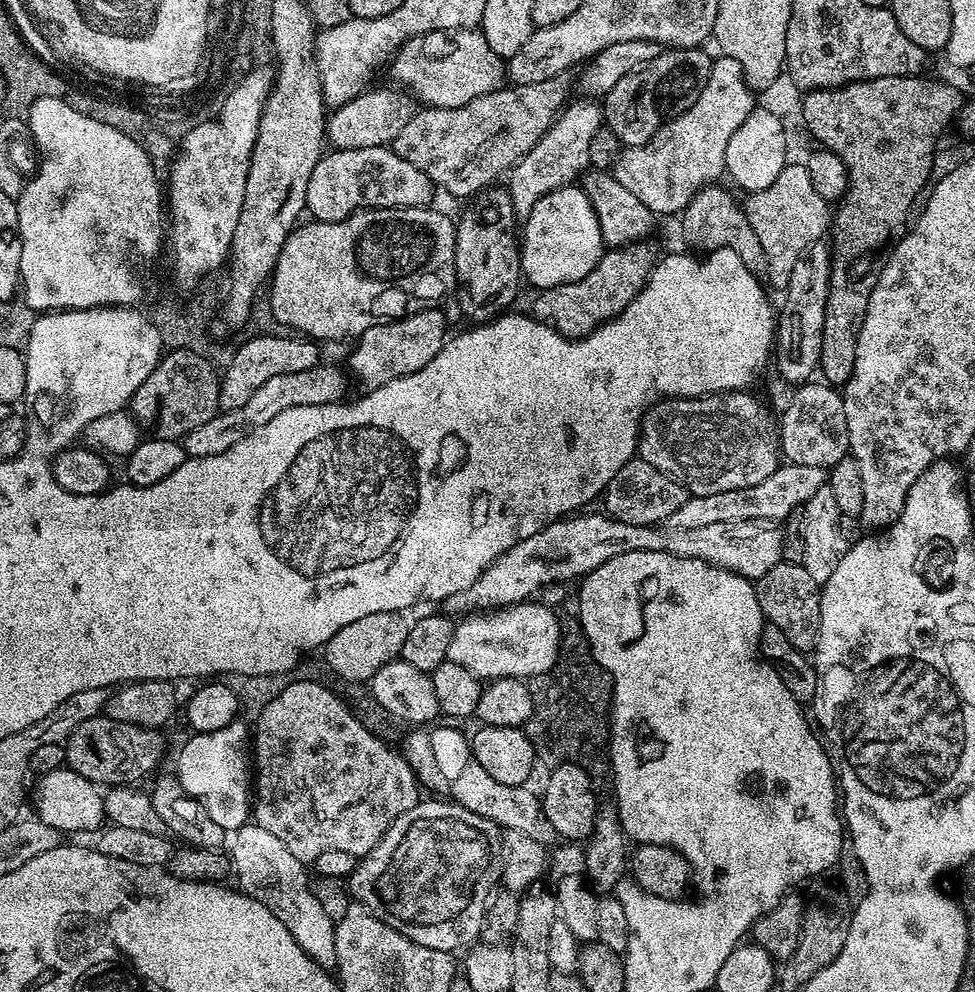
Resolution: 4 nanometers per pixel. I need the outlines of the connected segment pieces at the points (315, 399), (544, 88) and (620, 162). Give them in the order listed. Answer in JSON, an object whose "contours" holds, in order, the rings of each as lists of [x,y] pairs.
{"contours":[[[[321,362],[310,370],[298,370],[294,374],[277,374],[267,380],[259,390],[240,408],[229,412],[223,410],[216,413],[210,422],[198,426],[198,430],[190,430],[182,443],[189,457],[210,458],[214,454],[222,454],[234,446],[234,442],[242,442],[254,430],[266,426],[266,422],[274,419],[274,414],[282,414],[282,410],[290,410],[290,406],[318,406],[319,404],[335,404],[348,388],[349,377],[343,367],[335,368],[332,364]]],[[[568,72],[558,74],[554,78],[546,78],[546,82],[533,84],[512,84],[501,86],[490,94],[482,94],[482,98],[474,98],[474,102],[466,102],[466,106],[457,108],[421,107],[398,130],[398,138],[394,138],[390,145],[398,158],[406,158],[413,166],[418,166],[422,174],[432,179],[437,189],[445,188],[452,196],[475,197],[493,182],[505,175],[516,163],[540,141],[542,134],[550,130],[557,116],[564,111],[569,103],[568,91],[574,88],[574,80]]],[[[717,55],[712,61],[712,77],[698,102],[681,116],[674,116],[664,123],[650,142],[633,148],[625,147],[612,165],[610,175],[618,178],[630,194],[646,202],[651,212],[661,217],[671,212],[683,213],[694,194],[715,185],[719,181],[716,179],[725,175],[726,146],[730,146],[734,130],[746,122],[753,107],[754,92],[744,80],[742,66],[738,66],[734,58]]]]}

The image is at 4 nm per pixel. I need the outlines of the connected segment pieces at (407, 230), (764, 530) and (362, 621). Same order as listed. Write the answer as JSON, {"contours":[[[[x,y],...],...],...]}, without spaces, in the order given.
{"contours":[[[[435,207],[423,208],[361,208],[353,212],[344,220],[338,222],[322,222],[312,220],[308,224],[301,223],[293,228],[282,246],[282,254],[278,254],[276,269],[272,271],[270,289],[272,288],[272,316],[280,324],[285,324],[285,329],[296,334],[303,334],[317,342],[324,340],[344,340],[347,336],[359,338],[363,332],[370,330],[370,326],[389,324],[392,320],[400,320],[424,308],[439,305],[439,300],[451,297],[456,286],[456,226],[453,217],[448,217],[444,212],[435,212]]],[[[572,514],[563,520],[556,520],[553,524],[538,530],[538,534],[530,534],[530,538],[522,538],[518,546],[510,546],[510,550],[506,550],[506,554],[499,556],[486,571],[478,574],[478,578],[474,578],[474,582],[470,582],[466,590],[458,590],[458,594],[450,594],[450,598],[443,600],[443,611],[448,614],[453,614],[452,612],[468,614],[473,610],[496,610],[511,604],[523,603],[535,597],[532,595],[536,591],[537,595],[549,586],[563,585],[565,583],[563,580],[579,581],[598,566],[602,566],[602,562],[623,552],[665,552],[674,554],[678,558],[698,558],[707,564],[736,572],[753,582],[760,580],[762,574],[766,574],[766,570],[774,570],[774,566],[784,559],[782,546],[786,532],[785,529],[780,529],[783,527],[774,520],[721,522],[703,527],[673,527],[667,523],[663,526],[630,526],[626,522],[612,519],[607,514],[584,515]]],[[[383,612],[382,614],[366,614],[366,618],[358,618],[355,622],[350,622],[350,626],[342,626],[334,638],[330,638],[322,649],[324,660],[328,663],[328,668],[336,676],[341,676],[344,680],[353,680],[354,683],[360,684],[371,681],[382,666],[386,666],[391,660],[397,659],[402,650],[402,642],[406,642],[406,634],[410,627],[409,621],[404,621],[405,617],[398,612]]]]}

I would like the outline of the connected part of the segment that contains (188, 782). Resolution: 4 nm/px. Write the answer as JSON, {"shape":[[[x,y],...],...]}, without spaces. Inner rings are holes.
{"shape":[[[238,718],[222,730],[197,732],[189,735],[180,761],[174,768],[182,786],[194,799],[222,826],[225,833],[235,833],[236,829],[250,820],[250,728]]]}

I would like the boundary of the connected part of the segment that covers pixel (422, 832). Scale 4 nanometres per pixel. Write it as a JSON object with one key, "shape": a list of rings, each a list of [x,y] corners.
{"shape":[[[424,798],[421,799],[419,804],[415,804],[413,808],[406,810],[406,814],[402,814],[390,825],[386,834],[378,842],[378,846],[374,846],[374,850],[370,850],[370,854],[366,854],[357,863],[356,869],[352,871],[351,876],[347,877],[346,883],[355,903],[366,906],[366,910],[370,910],[373,916],[376,916],[382,922],[386,922],[386,926],[398,930],[398,934],[418,942],[418,946],[430,946],[434,950],[456,954],[480,940],[484,910],[493,895],[494,889],[501,883],[503,871],[504,838],[499,826],[486,818],[482,818],[482,814],[474,814],[470,810],[466,810],[461,804],[451,803],[444,798]]]}

